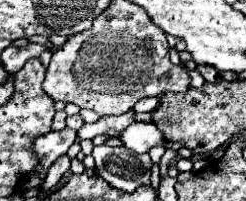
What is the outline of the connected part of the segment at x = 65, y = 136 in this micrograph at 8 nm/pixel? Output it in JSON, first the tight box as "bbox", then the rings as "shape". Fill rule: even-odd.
{"bbox":[35,128,75,170],"shape":[[[63,128],[61,132],[49,132],[43,138],[35,140],[35,154],[39,154],[39,168],[49,170],[49,166],[75,142],[75,130]]]}

